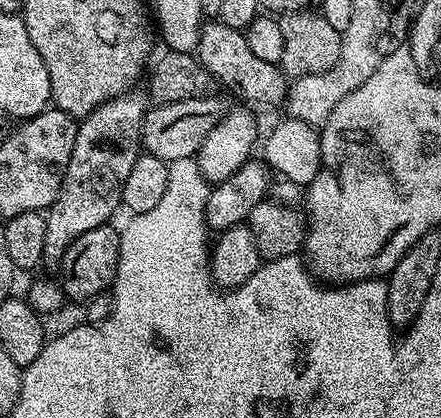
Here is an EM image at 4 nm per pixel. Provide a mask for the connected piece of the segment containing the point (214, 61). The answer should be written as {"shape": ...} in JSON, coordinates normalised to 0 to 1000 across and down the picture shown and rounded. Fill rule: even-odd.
{"shape":[[[474,48],[458,60],[456,84],[442,122],[463,175],[494,187],[510,206],[522,206],[537,225],[549,225],[560,242],[594,234],[601,244],[644,246],[651,234],[651,187],[635,156],[605,144],[587,144],[578,124],[560,108],[553,79],[499,48]]]}

